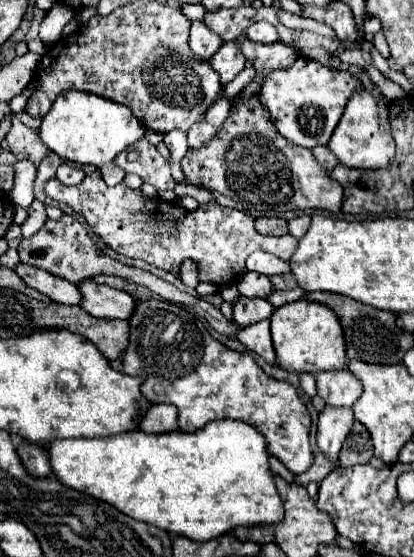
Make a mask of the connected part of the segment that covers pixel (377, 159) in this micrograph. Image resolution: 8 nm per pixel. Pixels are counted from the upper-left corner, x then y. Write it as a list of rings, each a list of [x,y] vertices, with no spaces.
[[[362,89],[348,101],[340,125],[334,129],[328,141],[328,147],[344,167],[368,171],[386,169],[394,157],[394,141],[392,135],[388,135],[388,109]]]

